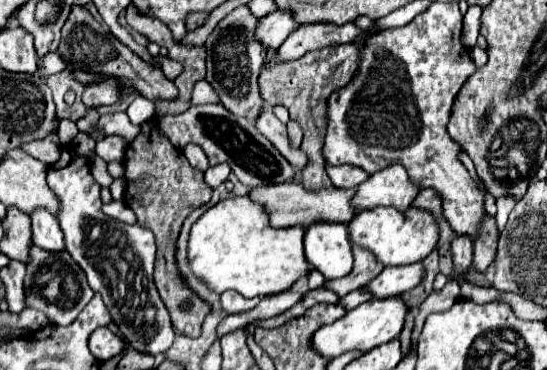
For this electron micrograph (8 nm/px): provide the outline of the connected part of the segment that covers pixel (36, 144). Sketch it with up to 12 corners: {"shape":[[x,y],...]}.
{"shape":[[57,134],[21,146],[23,152],[45,164],[57,160]]}

